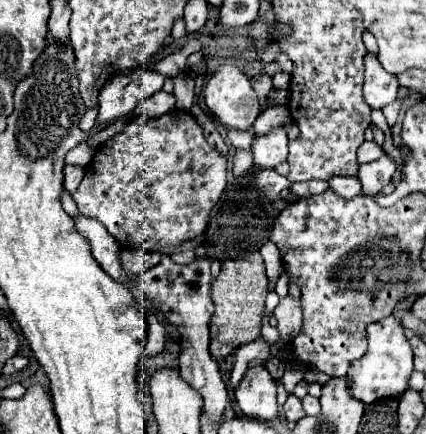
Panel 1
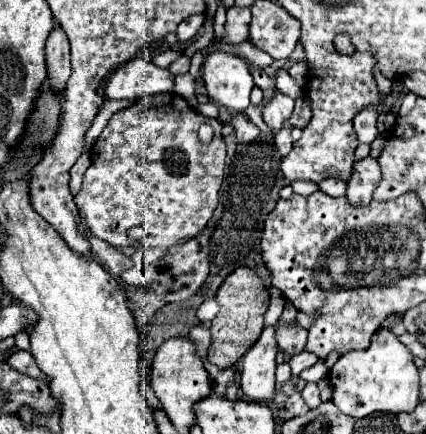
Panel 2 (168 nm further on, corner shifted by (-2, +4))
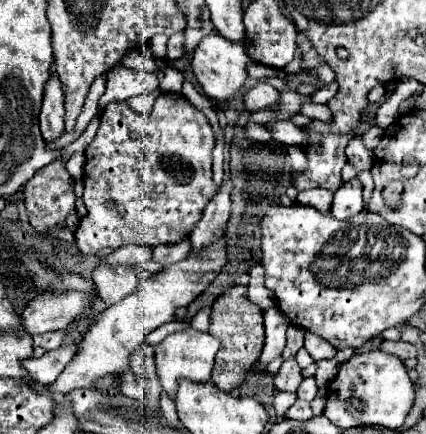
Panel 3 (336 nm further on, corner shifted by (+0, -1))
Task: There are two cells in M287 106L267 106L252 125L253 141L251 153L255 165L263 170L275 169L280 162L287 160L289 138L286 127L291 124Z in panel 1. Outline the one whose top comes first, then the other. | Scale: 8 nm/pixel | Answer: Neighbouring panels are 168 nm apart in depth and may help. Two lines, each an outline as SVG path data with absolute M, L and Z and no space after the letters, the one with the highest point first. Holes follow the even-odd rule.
M267 106L265 111L259 114L259 117L254 121L252 133L255 133L255 135L264 135L274 129L274 127L288 127L291 122L287 106Z
M285 126L274 127L264 135L253 133L251 153L254 164L263 170L275 169L276 165L288 158L288 139Z

